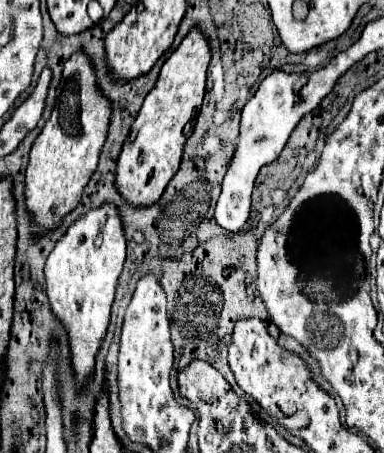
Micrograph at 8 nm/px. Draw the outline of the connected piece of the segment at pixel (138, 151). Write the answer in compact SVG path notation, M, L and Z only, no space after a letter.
M193 29L177 51L163 63L155 87L147 93L133 125L129 139L123 145L117 167L115 167L115 189L133 207L151 207L177 173L185 139L189 137L189 127L193 123L195 111L201 107L205 95L205 77L211 53L209 43L199 29Z

